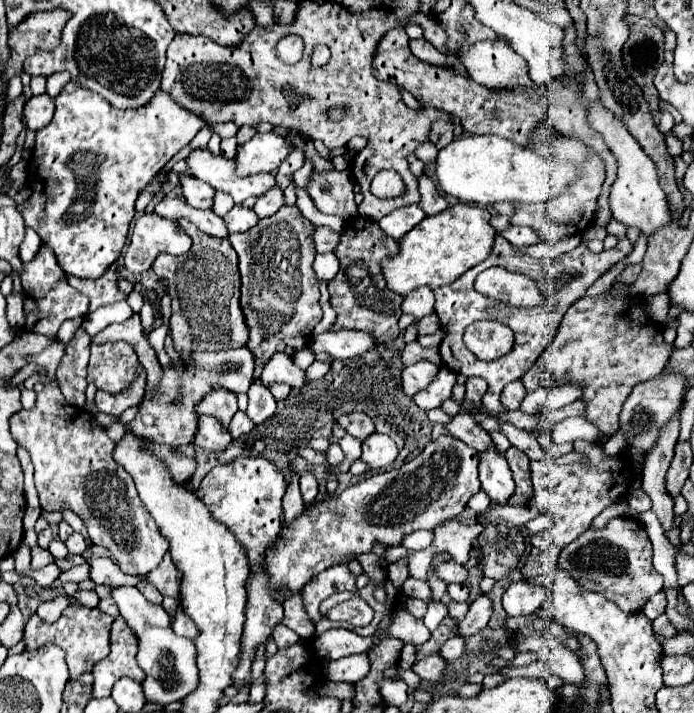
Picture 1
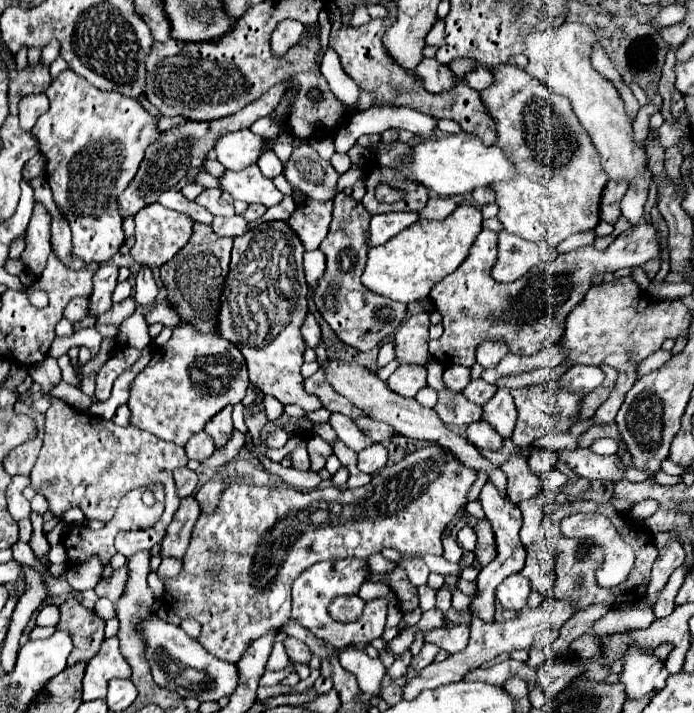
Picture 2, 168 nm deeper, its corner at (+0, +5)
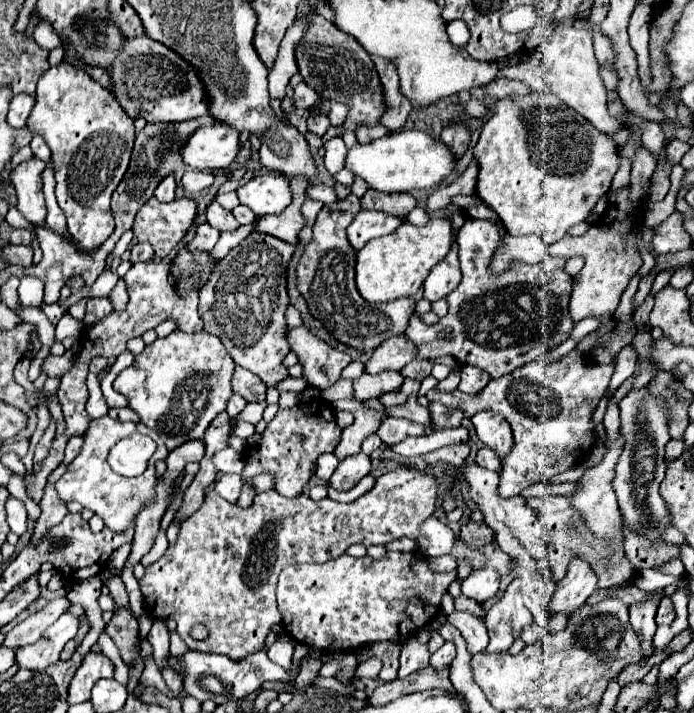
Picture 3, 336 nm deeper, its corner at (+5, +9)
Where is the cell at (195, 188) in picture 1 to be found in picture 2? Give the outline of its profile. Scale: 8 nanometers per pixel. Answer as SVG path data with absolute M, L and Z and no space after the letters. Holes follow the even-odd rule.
M205 188L205 190L195 198L195 202L197 202L199 206L207 208L207 210L209 210L211 214L215 214L215 216L233 216L233 214L235 214L235 212L233 212L233 206L227 204L227 202L223 202L219 188Z

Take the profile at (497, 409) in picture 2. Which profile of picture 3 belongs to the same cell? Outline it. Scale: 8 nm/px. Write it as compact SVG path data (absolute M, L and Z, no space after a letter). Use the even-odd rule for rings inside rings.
M484 410L484 412L478 412L472 416L472 424L476 428L476 434L478 438L490 446L500 462L504 460L506 454L510 454L510 446L512 444L512 430L510 430L510 424L502 418L502 416L496 416L494 412L490 410Z

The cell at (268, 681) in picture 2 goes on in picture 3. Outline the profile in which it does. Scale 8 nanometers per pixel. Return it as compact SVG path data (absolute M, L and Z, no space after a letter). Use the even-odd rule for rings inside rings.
M276 640L276 642L268 648L268 658L288 670L288 668L290 668L290 662L292 662L292 652L294 652L294 644Z

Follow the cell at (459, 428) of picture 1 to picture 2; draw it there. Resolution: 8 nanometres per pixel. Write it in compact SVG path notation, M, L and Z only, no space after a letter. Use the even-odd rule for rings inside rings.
M477 420L471 426L467 426L467 440L473 446L477 446L479 450L489 448L493 452L499 450L501 444L503 444L503 438L499 438L499 434L495 434L495 428L489 422L483 422L483 420Z

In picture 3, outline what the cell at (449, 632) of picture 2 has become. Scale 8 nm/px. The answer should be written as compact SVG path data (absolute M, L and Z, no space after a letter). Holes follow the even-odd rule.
M446 642L440 650L436 650L436 652L430 656L430 662L428 662L428 664L430 664L434 670L450 668L450 664L452 664L452 660L454 660L454 654L456 654L454 644L452 644L452 642Z

